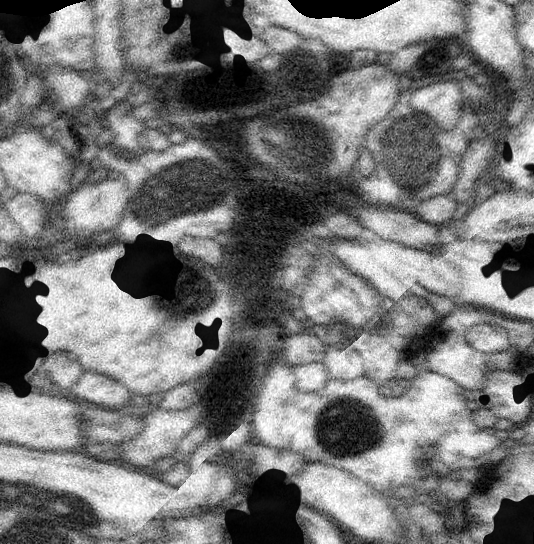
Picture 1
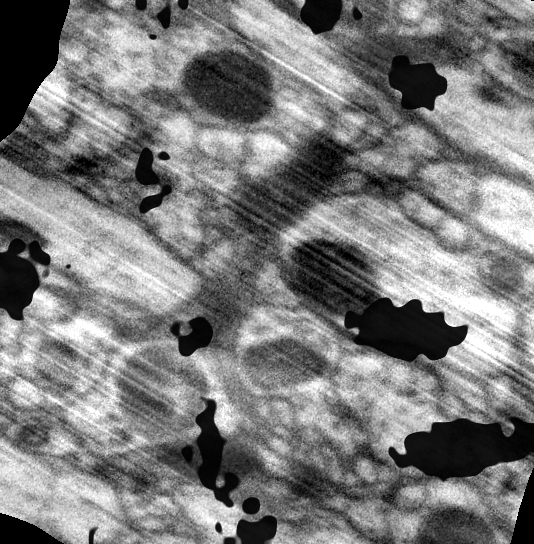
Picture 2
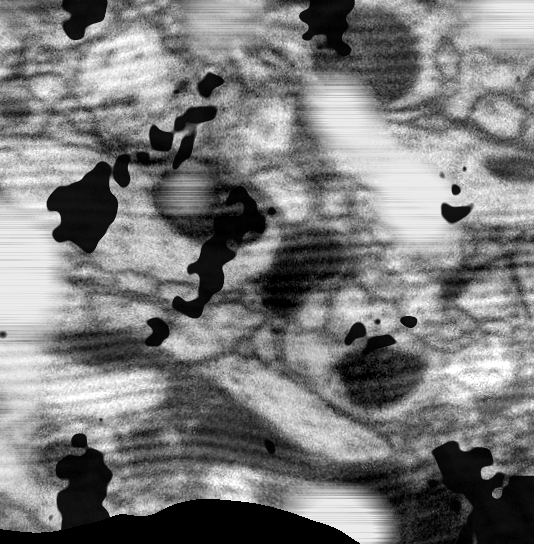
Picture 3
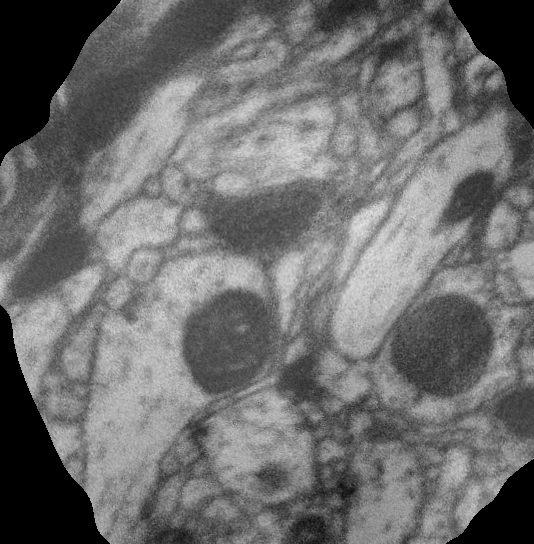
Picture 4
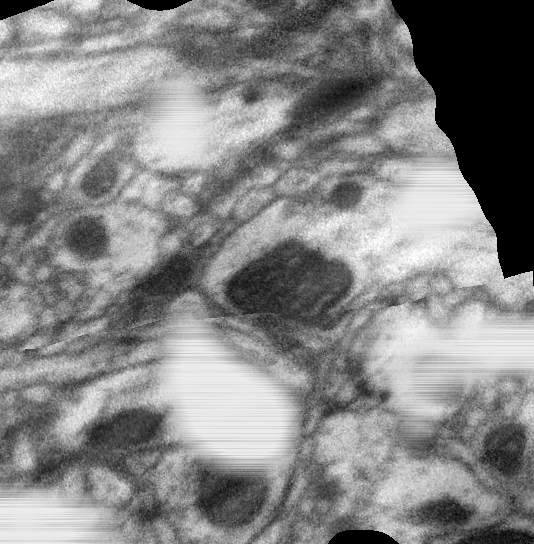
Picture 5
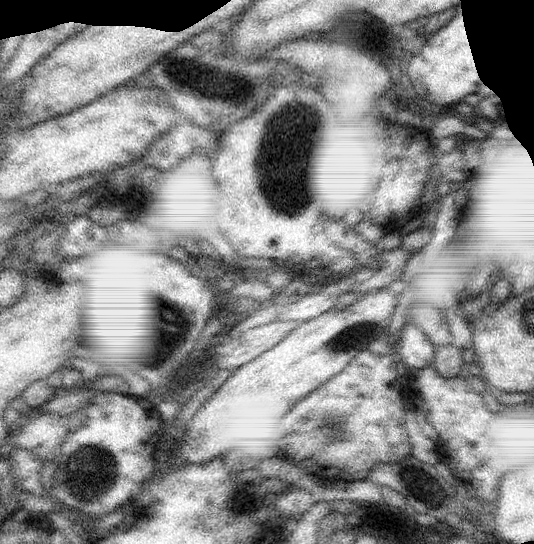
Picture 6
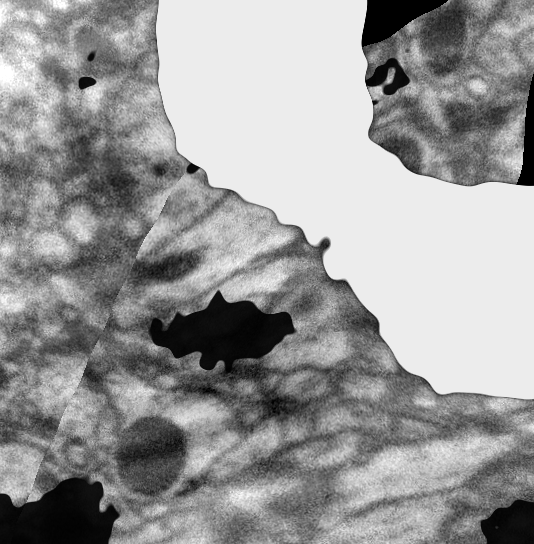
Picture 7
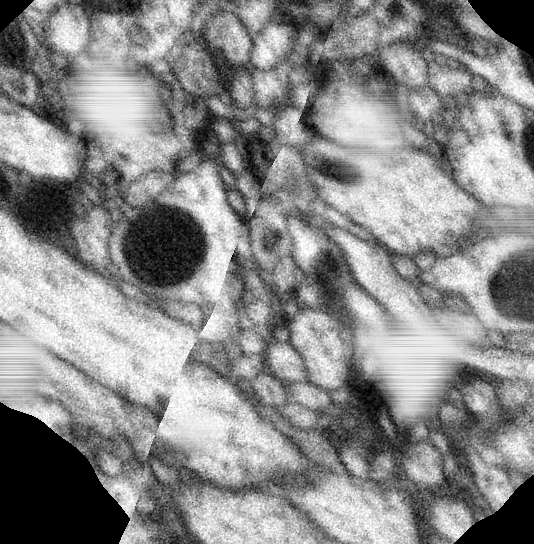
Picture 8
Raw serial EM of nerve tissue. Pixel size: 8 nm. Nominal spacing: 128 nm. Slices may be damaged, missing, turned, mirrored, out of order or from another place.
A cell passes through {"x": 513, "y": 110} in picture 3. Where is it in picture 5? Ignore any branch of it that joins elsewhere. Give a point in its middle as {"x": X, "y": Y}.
{"x": 102, "y": 484}

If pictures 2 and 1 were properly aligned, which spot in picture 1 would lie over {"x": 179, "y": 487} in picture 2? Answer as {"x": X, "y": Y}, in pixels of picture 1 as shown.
{"x": 254, "y": 54}

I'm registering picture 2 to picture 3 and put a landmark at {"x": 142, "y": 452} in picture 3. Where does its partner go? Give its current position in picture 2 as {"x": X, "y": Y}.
{"x": 471, "y": 50}

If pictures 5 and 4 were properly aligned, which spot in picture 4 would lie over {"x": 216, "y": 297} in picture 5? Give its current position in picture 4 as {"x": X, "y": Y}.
{"x": 263, "y": 292}

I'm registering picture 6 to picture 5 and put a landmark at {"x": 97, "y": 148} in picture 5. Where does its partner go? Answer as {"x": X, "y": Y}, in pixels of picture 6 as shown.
{"x": 226, "y": 62}

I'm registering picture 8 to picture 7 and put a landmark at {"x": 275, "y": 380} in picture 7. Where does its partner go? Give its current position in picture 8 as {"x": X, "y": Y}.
{"x": 283, "y": 345}

